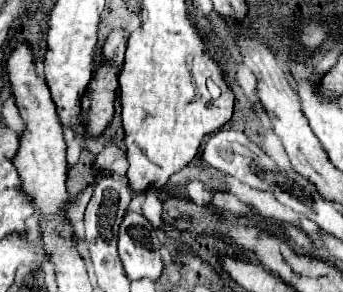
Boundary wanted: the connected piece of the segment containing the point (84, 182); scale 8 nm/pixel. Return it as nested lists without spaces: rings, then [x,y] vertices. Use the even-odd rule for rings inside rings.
[[[83,150],[81,152],[81,158],[75,166],[69,166],[69,176],[67,176],[67,192],[71,196],[75,196],[77,192],[85,190],[91,180],[93,180],[93,170],[91,170],[91,164],[93,164],[93,154]]]

